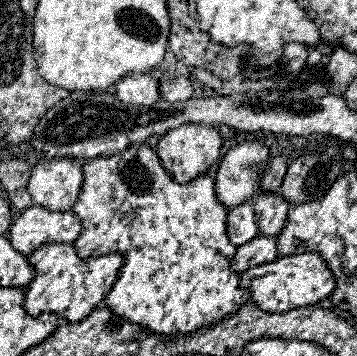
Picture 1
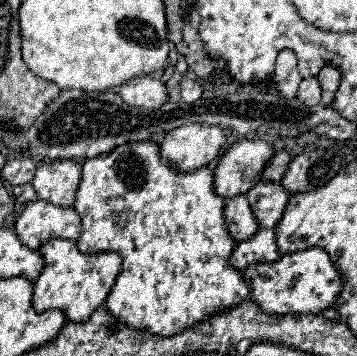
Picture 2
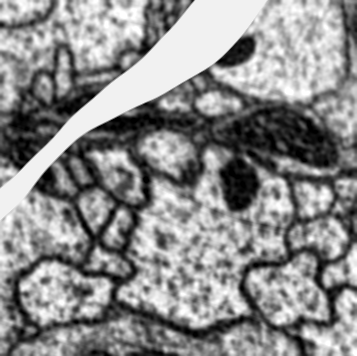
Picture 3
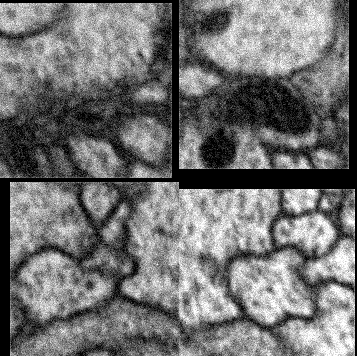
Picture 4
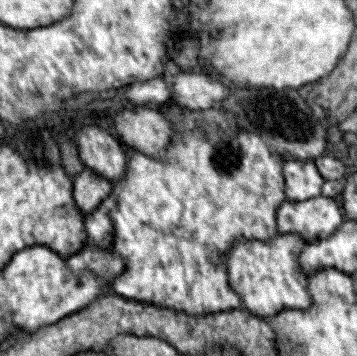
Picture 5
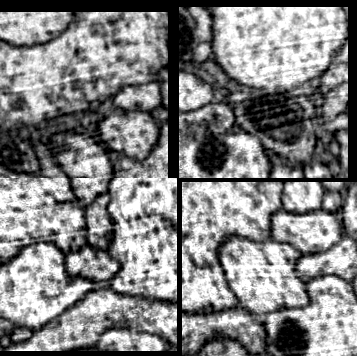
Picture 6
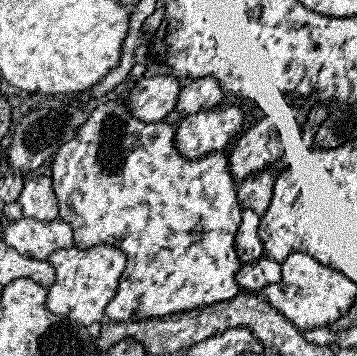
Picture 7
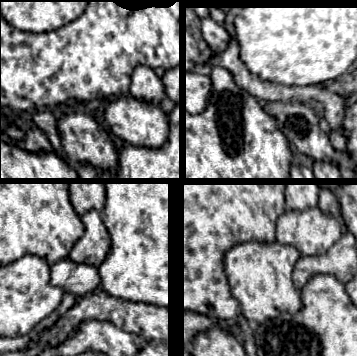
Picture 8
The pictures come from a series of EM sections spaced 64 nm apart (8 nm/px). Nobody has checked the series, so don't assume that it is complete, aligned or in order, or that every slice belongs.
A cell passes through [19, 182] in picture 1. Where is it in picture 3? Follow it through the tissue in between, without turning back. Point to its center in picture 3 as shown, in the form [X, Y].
[347, 186]

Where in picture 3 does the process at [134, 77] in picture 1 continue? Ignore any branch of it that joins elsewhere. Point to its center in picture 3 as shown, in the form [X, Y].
[213, 103]

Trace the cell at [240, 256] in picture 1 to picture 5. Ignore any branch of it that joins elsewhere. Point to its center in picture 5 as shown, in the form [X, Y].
[103, 263]

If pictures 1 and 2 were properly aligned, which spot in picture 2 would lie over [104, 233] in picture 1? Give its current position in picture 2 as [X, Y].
[100, 235]

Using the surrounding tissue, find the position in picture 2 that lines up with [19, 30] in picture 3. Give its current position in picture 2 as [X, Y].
[331, 38]

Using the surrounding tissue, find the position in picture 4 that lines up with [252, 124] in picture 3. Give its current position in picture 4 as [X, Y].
[235, 102]

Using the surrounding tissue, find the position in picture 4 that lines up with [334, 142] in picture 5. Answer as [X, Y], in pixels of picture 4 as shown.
[328, 132]

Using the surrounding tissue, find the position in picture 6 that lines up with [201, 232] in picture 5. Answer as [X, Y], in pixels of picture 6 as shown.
[195, 231]

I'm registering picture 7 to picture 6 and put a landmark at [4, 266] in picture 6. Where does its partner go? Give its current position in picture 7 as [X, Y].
[330, 271]

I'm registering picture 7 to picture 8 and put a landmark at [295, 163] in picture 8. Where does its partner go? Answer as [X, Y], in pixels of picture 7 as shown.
[43, 174]

